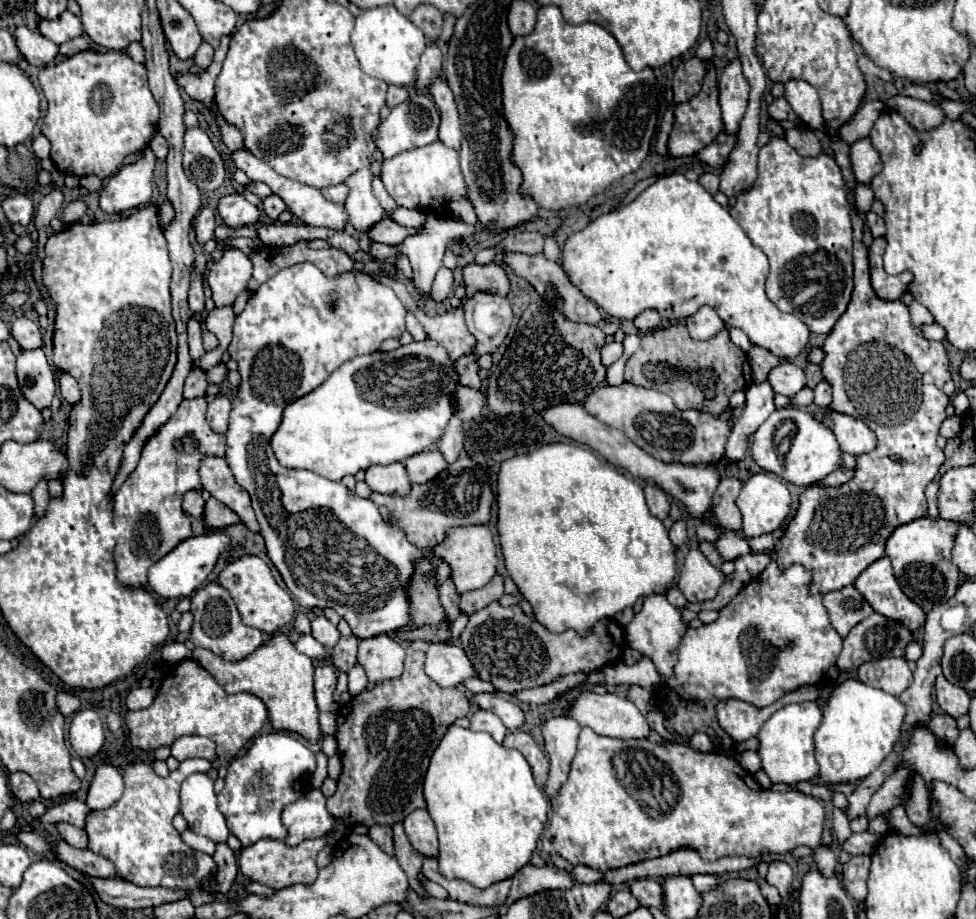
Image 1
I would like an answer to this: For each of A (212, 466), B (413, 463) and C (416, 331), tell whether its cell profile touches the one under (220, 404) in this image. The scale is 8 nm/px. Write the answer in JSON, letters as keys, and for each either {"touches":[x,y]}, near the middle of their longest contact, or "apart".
{"A":"apart","B":"apart","C":"apart"}

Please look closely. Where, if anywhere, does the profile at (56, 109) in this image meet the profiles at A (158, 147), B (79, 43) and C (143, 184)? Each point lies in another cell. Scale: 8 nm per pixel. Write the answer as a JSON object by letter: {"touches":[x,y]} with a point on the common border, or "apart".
{"A":{"touches":[151,137]},"B":{"touches":[79,51]},"C":{"touches":[113,173]}}

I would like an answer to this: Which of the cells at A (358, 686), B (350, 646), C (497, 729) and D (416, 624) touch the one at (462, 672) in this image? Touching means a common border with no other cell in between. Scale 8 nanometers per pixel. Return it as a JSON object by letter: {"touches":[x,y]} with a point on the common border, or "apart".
{"A":"apart","B":"apart","C":"apart","D":{"touches":[437,642]}}

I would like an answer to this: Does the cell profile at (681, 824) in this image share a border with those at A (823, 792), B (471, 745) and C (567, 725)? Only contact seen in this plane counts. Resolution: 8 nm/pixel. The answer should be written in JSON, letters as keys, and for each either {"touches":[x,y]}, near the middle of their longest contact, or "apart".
{"A":{"touches":[809,794]},"B":{"touches":[546,824]},"C":{"touches":[570,764]}}

